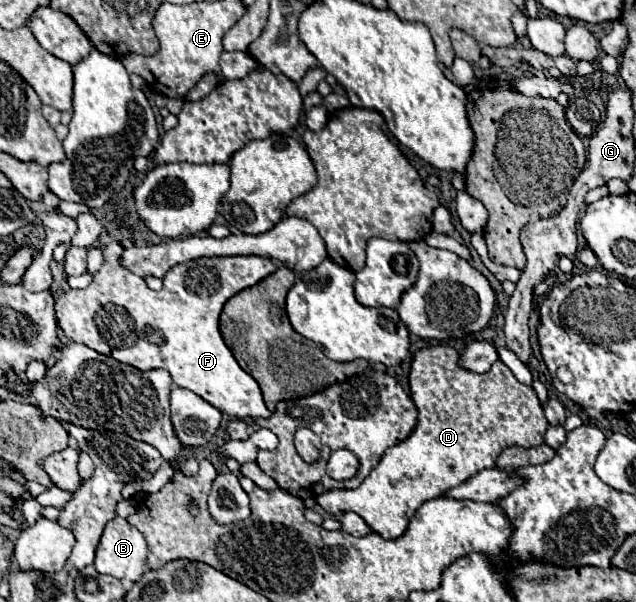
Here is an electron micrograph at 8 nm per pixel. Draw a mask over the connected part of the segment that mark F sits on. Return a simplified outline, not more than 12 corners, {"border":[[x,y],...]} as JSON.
{"border":[[121,264],[55,302],[59,328],[235,418],[271,416],[219,314],[277,270],[177,264],[161,292]]}

